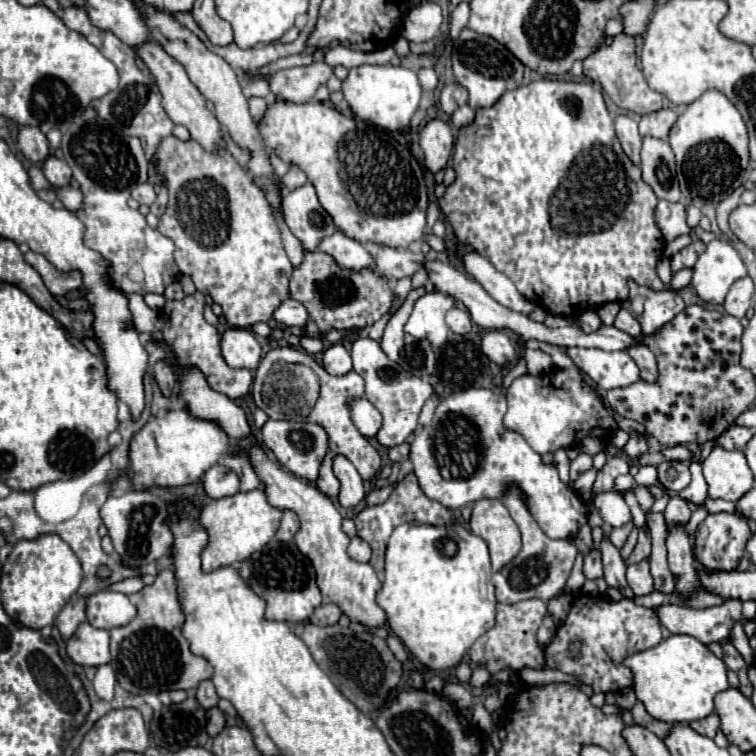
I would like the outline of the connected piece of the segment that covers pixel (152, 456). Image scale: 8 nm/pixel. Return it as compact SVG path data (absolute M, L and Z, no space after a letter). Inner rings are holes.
M186 409L166 411L148 421L130 443L128 479L134 489L146 487L180 487L198 481L228 451L226 431L206 419L192 417Z

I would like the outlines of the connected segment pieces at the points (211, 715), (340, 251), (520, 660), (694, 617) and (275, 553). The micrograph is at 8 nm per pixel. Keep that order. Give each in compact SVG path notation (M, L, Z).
M218 707L208 709L208 725L206 725L206 729L208 729L210 737L216 737L216 735L218 735L218 733L220 733L224 727L226 727L224 713L222 713Z
M336 231L330 239L324 239L318 249L328 253L340 267L346 267L352 271L374 269L374 259L364 249L364 245L352 237L346 237L342 231Z
M526 599L512 605L496 605L496 625L486 631L476 643L470 647L468 655L474 665L484 665L490 673L500 671L502 667L510 667L520 671L522 667L544 667L544 653L536 641L536 631L546 615L546 603L540 599Z
M728 599L720 607L708 609L662 605L656 613L670 633L690 635L704 645L726 643L730 641L732 627L742 619L742 601Z
M268 543L264 549L256 551L250 559L236 563L240 575L250 583L250 587L266 599L266 619L272 621L288 621L302 623L314 613L314 609L322 603L320 589L316 585L316 573L312 563L298 551L298 547L290 543Z

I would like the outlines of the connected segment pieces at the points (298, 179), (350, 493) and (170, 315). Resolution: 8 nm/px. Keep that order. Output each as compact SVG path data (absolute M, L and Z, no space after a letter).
M292 165L290 167L290 171L282 177L282 183L284 183L284 187L286 189L296 189L296 187L302 187L304 183L306 183L308 179L306 179L306 173L300 169L300 167L296 167L296 165Z
M336 455L332 461L332 467L334 467L334 475L338 477L338 481L342 485L340 495L338 495L340 505L346 509L360 505L366 493L362 487L362 477L358 475L356 467L344 455Z
M198 291L180 301L166 301L164 309L160 311L160 319L164 321L162 337L170 345L170 349L174 351L174 355L182 367L198 369L214 391L218 391L230 399L240 399L248 393L248 389L252 385L252 373L248 369L228 367L228 363L222 357L222 349L220 349L220 333L214 325L206 323L206 319L204 319L204 305L206 305L206 299Z

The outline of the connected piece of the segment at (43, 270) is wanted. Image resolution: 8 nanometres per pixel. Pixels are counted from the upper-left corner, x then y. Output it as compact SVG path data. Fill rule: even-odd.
M28 251L28 253L24 253L24 259L40 273L44 285L48 287L48 291L52 295L64 295L68 291L76 291L82 285L82 275L78 271L62 273L52 263L48 263L46 257L40 253Z

